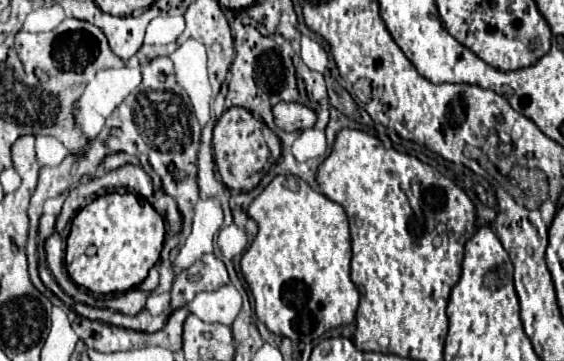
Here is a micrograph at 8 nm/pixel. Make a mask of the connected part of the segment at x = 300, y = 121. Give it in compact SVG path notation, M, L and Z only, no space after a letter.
M297 102L275 104L273 118L275 118L275 126L285 132L307 130L307 128L313 128L313 124L315 124L315 112L303 104L297 104Z

